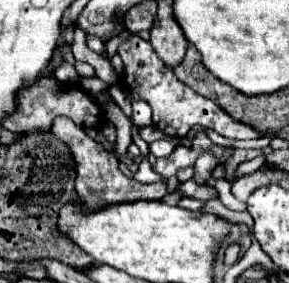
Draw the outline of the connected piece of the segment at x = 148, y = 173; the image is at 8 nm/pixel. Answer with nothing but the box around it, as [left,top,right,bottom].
[134,160,162,184]

